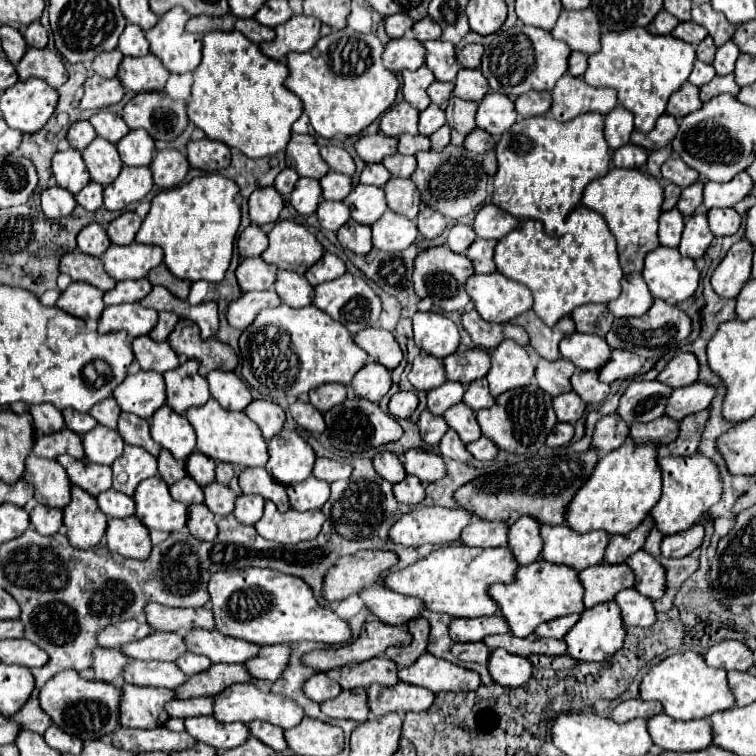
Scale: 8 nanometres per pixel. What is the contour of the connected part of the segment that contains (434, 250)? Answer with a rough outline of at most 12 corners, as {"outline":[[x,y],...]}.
{"outline":[[447,245],[415,257],[413,287],[449,311],[471,301],[467,255]]}

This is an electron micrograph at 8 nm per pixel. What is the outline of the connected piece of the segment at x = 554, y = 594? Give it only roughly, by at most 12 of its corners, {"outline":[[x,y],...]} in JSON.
{"outline":[[541,559],[489,595],[515,637],[585,611],[569,567]]}

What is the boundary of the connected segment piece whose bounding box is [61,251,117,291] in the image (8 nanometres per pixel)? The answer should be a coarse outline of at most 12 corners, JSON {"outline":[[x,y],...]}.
{"outline":[[81,251],[61,259],[61,271],[101,291],[115,287],[103,263]]}

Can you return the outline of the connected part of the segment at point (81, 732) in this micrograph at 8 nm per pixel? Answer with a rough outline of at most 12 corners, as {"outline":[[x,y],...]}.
{"outline":[[61,671],[39,705],[87,741],[119,725],[119,687]]}

